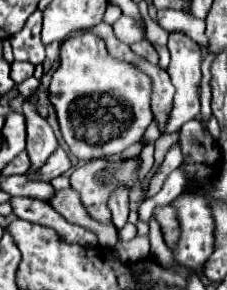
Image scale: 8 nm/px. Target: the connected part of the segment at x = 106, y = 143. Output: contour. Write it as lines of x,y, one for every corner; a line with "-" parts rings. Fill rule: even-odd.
93,34
69,38
61,46
61,62
51,78
49,92
67,146
83,160
129,148
139,142
145,128
153,122
149,76
133,64
111,58
105,50
105,42
-
93,152
97,154
93,156

